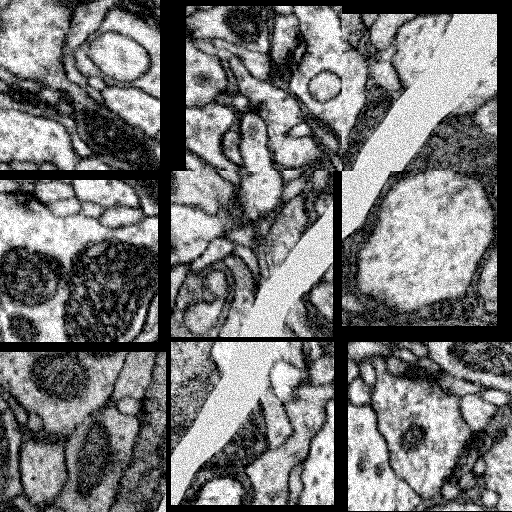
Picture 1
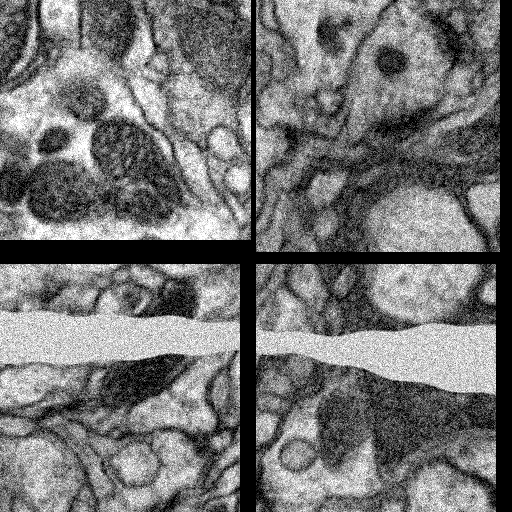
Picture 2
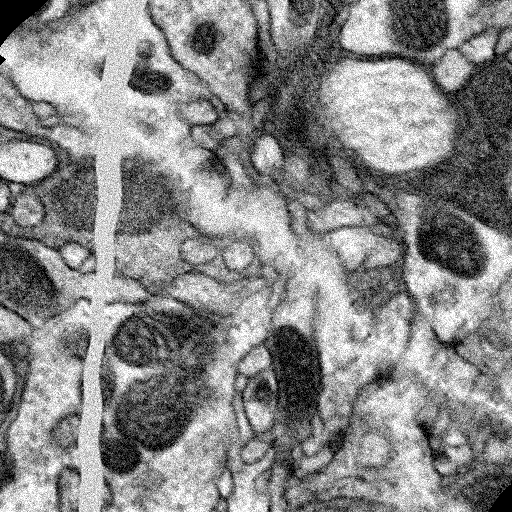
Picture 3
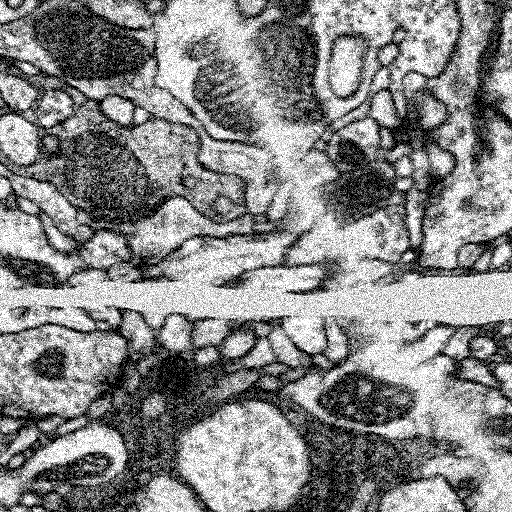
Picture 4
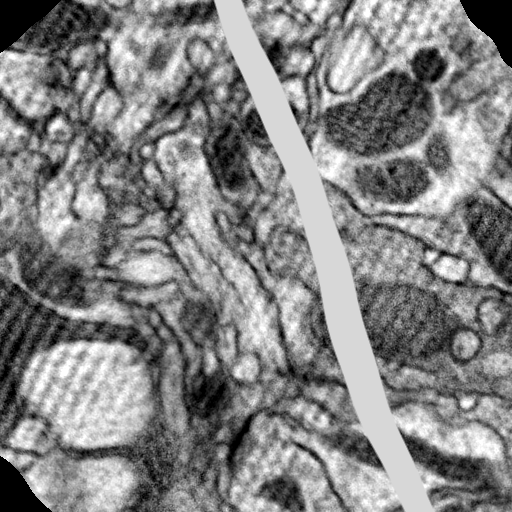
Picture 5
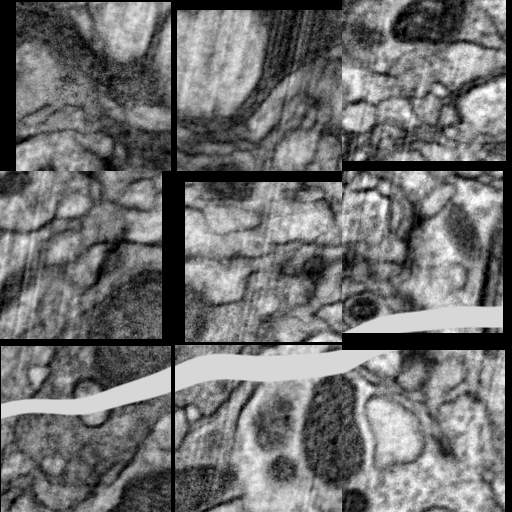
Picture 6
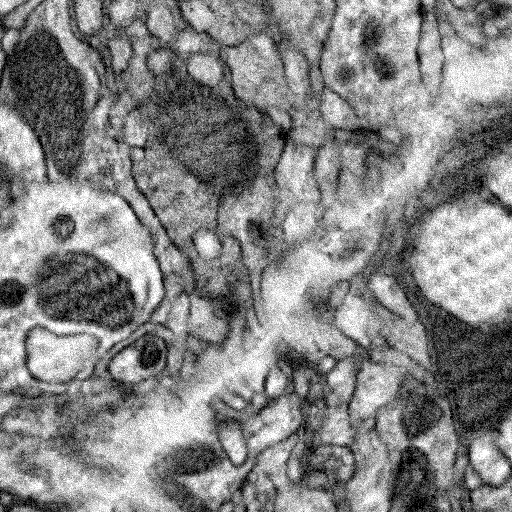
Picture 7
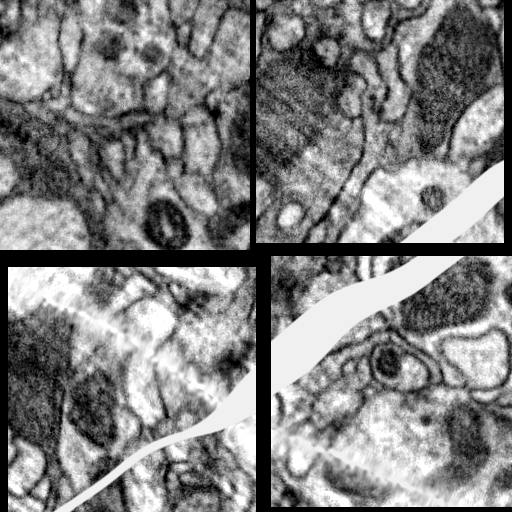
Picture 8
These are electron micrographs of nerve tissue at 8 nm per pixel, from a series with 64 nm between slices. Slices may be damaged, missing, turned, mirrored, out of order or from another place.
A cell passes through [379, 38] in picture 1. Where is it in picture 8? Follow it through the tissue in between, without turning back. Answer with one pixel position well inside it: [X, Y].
[27, 469]

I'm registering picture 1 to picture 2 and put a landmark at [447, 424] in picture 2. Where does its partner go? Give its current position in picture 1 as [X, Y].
[475, 149]

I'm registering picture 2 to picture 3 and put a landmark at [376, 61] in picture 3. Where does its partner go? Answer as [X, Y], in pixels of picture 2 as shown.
[472, 224]

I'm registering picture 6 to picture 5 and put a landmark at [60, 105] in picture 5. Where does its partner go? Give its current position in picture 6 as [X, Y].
[464, 124]

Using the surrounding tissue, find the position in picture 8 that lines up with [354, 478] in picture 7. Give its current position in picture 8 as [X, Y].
[165, 494]

